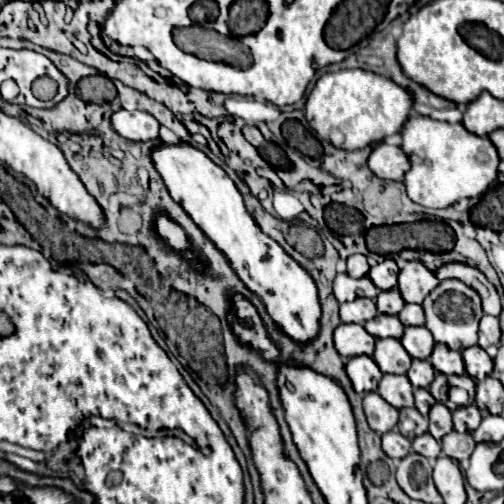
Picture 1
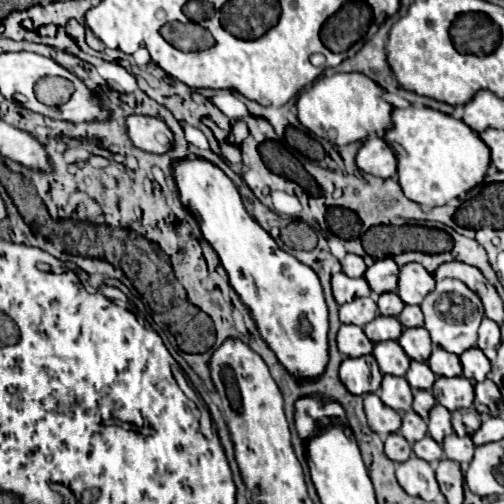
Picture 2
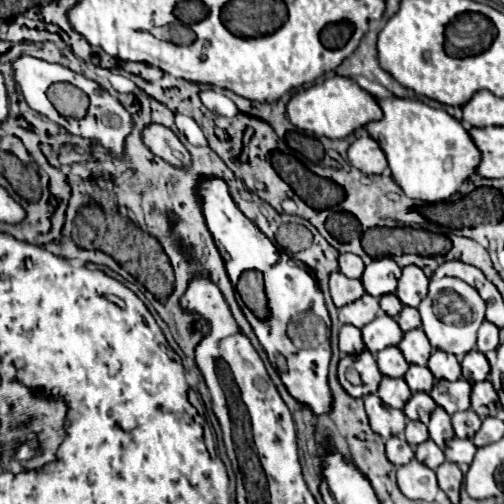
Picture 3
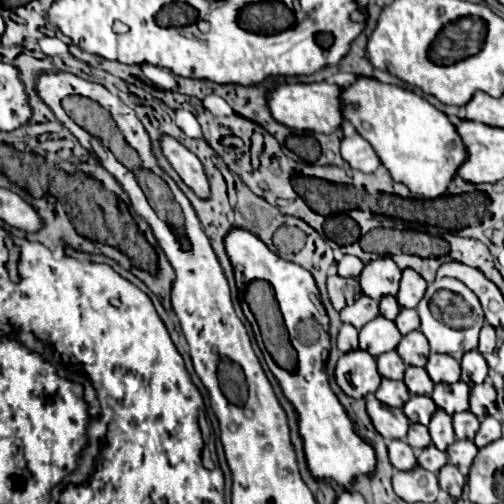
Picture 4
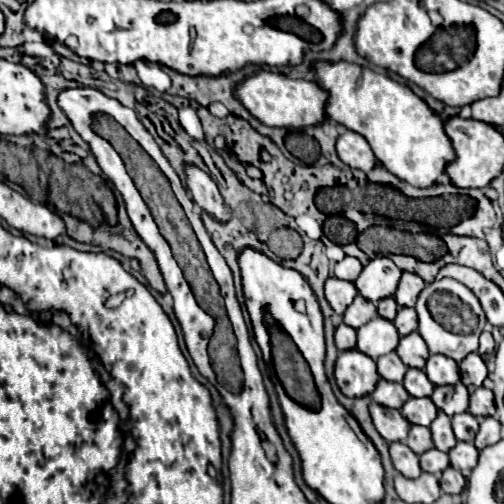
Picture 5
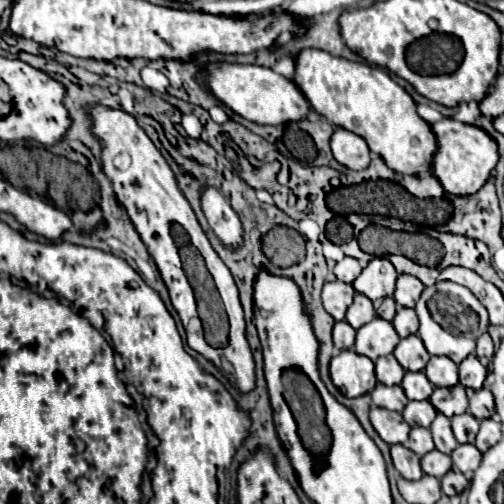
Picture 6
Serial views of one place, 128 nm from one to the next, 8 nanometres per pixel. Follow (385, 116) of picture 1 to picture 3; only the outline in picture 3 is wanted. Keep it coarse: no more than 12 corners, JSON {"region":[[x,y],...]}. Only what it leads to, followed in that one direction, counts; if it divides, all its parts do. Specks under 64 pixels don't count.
{"region":[[342,76],[296,92],[298,130],[341,139],[378,120],[372,94]]}

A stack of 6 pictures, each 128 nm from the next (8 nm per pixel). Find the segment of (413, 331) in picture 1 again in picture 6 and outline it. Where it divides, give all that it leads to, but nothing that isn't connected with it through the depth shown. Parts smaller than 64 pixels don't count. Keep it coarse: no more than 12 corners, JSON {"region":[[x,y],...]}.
{"region":[[418,336],[400,340],[394,356],[408,372],[424,370],[430,360]]}

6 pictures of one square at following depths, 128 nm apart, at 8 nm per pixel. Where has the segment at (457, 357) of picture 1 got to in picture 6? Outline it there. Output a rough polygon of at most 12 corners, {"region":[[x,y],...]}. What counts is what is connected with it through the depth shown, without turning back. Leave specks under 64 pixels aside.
{"region":[[432,356],[424,374],[436,388],[458,384],[458,366]]}

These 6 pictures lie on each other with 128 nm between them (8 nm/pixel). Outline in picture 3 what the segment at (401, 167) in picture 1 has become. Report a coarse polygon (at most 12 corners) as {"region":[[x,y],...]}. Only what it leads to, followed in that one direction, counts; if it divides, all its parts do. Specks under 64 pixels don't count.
{"region":[[358,136],[348,158],[364,174],[382,174],[384,152],[370,136]]}

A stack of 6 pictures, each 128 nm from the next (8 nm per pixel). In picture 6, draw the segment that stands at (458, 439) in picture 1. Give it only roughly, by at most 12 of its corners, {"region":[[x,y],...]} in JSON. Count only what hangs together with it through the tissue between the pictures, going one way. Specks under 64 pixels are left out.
{"region":[[462,444],[452,454],[454,470],[470,474],[482,454],[474,444]]}

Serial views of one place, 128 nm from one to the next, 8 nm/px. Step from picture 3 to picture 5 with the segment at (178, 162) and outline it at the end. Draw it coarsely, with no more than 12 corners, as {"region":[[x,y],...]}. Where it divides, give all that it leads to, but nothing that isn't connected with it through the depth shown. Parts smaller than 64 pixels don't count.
{"region":[[196,166],[186,168],[192,200],[218,222],[232,218],[218,186]]}

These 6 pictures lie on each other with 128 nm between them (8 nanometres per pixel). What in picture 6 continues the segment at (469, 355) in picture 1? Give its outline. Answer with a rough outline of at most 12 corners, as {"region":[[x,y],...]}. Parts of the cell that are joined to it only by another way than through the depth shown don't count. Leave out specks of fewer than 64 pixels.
{"region":[[472,354],[460,364],[460,384],[480,390],[486,368]]}

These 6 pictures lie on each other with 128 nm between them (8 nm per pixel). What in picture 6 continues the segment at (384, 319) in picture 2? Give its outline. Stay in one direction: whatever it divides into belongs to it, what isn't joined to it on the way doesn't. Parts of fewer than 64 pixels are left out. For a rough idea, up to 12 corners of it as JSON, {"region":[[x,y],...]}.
{"region":[[376,316],[358,330],[354,350],[370,360],[390,354],[400,338]]}

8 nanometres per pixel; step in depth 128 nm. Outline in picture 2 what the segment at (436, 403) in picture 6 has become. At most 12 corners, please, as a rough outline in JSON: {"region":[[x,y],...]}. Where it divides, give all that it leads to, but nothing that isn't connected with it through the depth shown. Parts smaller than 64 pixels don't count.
{"region":[[438,376],[430,392],[450,412],[470,408],[472,382]]}

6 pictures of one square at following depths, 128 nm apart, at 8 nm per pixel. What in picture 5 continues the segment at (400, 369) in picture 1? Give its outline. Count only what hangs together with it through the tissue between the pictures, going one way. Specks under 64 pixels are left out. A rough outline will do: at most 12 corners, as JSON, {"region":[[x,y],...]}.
{"region":[[396,352],[376,360],[378,374],[388,382],[402,382],[408,366]]}

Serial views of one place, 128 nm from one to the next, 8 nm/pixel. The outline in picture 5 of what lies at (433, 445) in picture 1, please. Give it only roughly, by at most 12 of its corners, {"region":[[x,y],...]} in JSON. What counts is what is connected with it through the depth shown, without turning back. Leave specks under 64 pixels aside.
{"region":[[436,448],[420,456],[420,468],[442,474],[450,466],[448,456]]}

